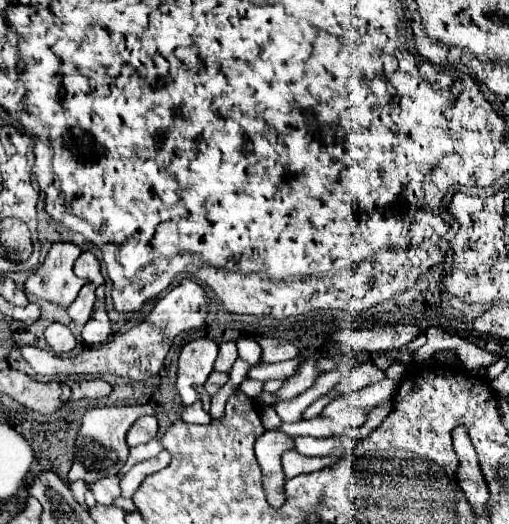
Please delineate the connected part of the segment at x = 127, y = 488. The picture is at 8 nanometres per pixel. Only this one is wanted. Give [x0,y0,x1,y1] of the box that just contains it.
[120,451,170,499]

